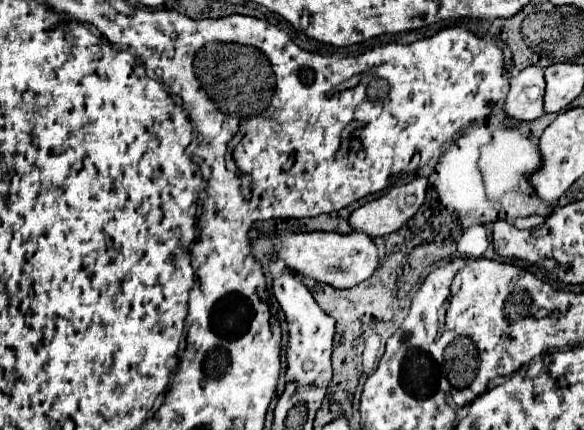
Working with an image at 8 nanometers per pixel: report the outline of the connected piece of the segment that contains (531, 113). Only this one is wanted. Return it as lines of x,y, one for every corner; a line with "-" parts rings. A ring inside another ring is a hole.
527,67
519,75
511,77
511,91
505,99
505,113
519,121
535,121
545,115
545,69

